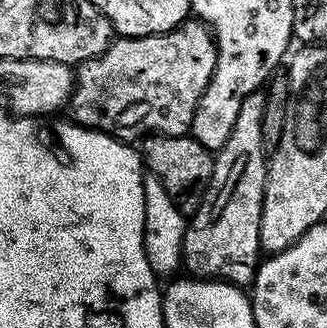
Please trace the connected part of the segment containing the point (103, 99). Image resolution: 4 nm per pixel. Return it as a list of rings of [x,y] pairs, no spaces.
[[[187,18],[172,32],[163,32],[160,36],[126,36],[114,39],[103,54],[76,65],[73,93],[70,94],[67,105],[68,119],[83,128],[93,128],[126,142],[137,142],[154,134],[190,135],[199,98],[203,98],[203,90],[207,90],[211,82],[216,61],[217,44],[213,41],[209,25],[196,18]]]

